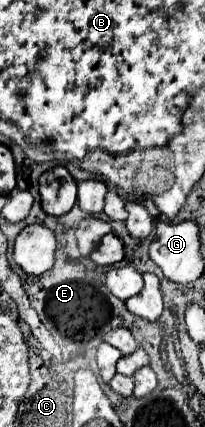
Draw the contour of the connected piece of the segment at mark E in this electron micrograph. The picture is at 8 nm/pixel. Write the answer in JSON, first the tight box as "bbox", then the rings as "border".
{"bbox":[16,198,188,350],"border":[[[36,198],[28,218],[24,220],[24,224],[16,224],[16,228],[20,230],[22,226],[28,224],[44,224],[48,226],[58,240],[58,248],[56,248],[56,262],[54,266],[44,272],[42,276],[28,276],[24,280],[24,288],[32,300],[32,306],[44,316],[48,316],[54,326],[58,328],[58,332],[62,336],[74,338],[76,342],[84,342],[90,344],[90,348],[98,346],[102,342],[102,336],[112,330],[112,328],[128,328],[132,330],[136,342],[144,348],[144,350],[156,350],[156,342],[164,342],[164,344],[174,344],[186,338],[188,330],[176,330],[174,320],[168,318],[160,318],[158,322],[148,322],[144,318],[138,318],[136,314],[130,314],[128,308],[124,306],[122,300],[118,300],[116,296],[112,296],[112,292],[106,288],[106,278],[104,278],[104,270],[94,266],[88,258],[84,258],[78,252],[78,244],[74,238],[74,232],[80,224],[80,220],[88,216],[84,210],[80,210],[78,206],[74,206],[66,216],[46,216],[46,212],[40,208],[40,198]]]}

